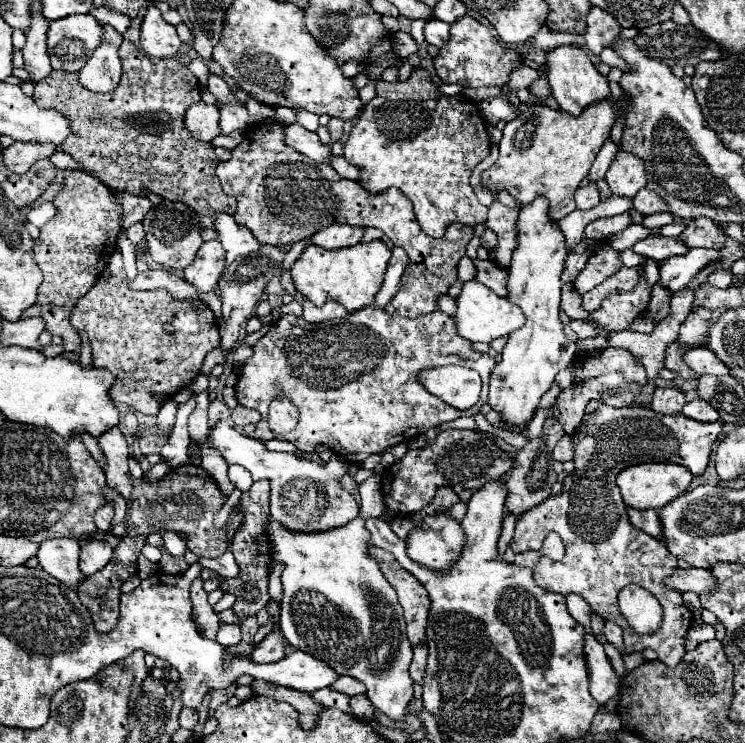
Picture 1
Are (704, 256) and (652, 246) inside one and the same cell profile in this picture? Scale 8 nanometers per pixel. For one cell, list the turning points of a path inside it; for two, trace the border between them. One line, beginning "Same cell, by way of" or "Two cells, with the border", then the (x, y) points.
Two cells, with the border (660, 262), (667, 260), (669, 257), (683, 256), (685, 253), (687, 253), (688, 248)

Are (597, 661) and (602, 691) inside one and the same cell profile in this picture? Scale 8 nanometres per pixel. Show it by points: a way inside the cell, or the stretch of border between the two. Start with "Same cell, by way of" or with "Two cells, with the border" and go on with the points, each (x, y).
Same cell, by way of (597, 676)

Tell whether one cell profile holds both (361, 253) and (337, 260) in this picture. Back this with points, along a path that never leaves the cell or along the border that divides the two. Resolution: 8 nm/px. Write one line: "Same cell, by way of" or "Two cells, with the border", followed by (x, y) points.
Same cell, by way of (349, 253)

